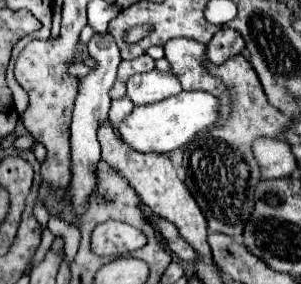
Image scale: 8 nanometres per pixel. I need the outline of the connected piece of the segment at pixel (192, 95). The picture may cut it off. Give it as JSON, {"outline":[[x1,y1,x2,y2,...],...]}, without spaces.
{"outline":[[182,91,176,97,134,107,134,111,120,123,118,131,122,139,136,151,142,153,170,153,190,139,194,139,200,131,210,129,220,117,220,99,208,91]]}

